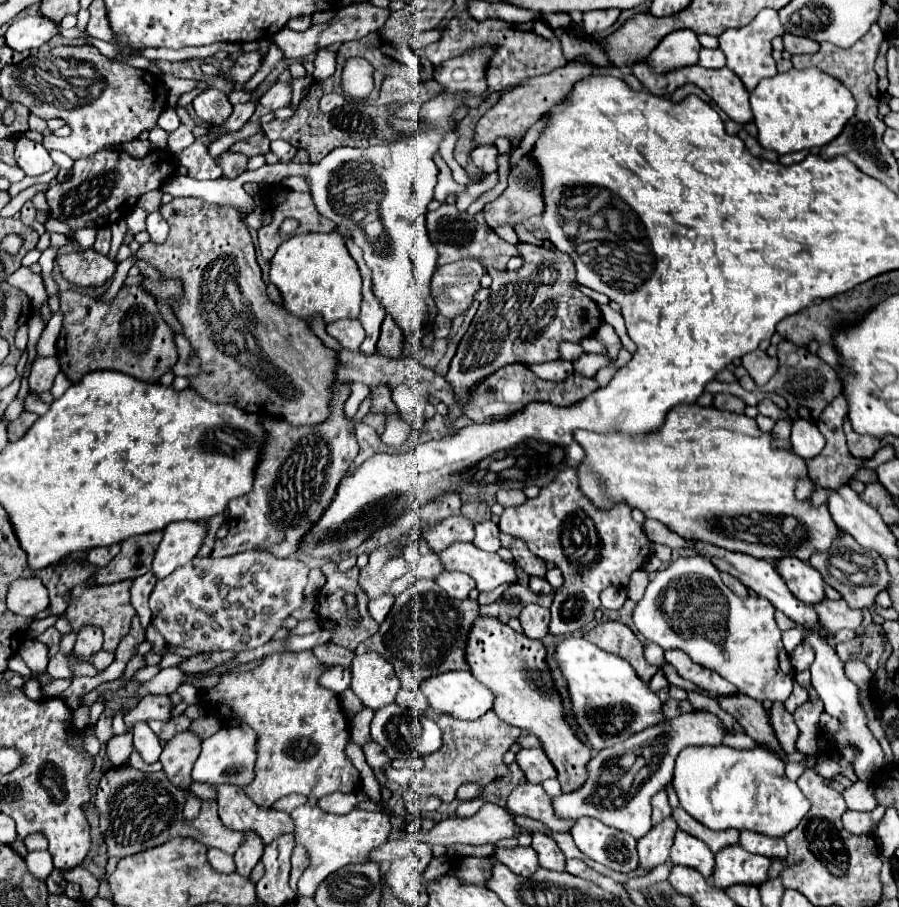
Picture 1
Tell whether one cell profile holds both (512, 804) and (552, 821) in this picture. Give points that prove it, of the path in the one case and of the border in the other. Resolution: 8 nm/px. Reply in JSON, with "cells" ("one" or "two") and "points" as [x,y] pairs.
{"cells":"one","points":[[547,807]]}

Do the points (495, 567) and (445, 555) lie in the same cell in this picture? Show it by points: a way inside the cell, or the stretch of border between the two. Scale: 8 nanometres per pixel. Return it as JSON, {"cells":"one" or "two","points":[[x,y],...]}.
{"cells":"one","points":[[472,560]]}

